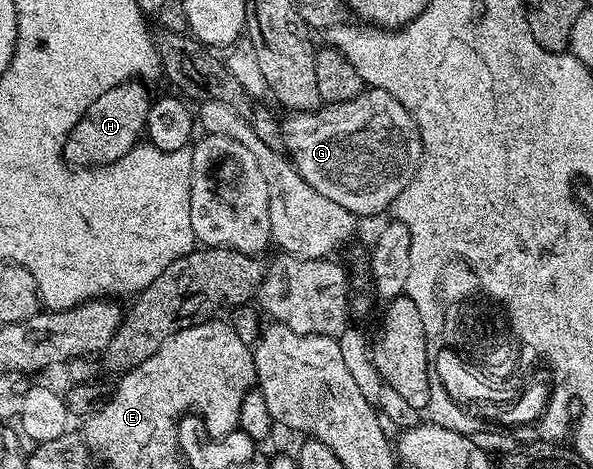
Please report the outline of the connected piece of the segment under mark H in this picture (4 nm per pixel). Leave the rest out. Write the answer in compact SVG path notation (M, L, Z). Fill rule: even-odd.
M143 83L119 84L99 96L70 130L64 143L64 159L73 166L93 166L114 163L131 148L141 143L152 100Z

